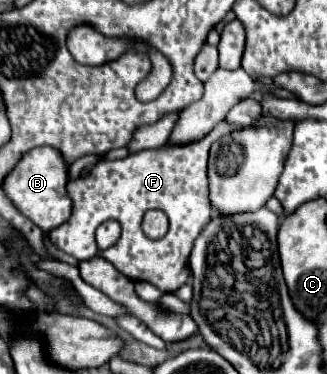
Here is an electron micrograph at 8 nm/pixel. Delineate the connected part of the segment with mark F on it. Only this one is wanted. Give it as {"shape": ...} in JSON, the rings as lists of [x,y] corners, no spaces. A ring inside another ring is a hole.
{"shape":[[[221,121],[221,123],[215,125],[215,129],[211,133],[207,133],[207,137],[203,137],[195,143],[165,145],[165,147],[159,147],[159,149],[131,153],[125,159],[104,160],[96,163],[90,168],[89,173],[68,182],[66,189],[69,197],[73,199],[73,213],[71,213],[67,223],[57,227],[57,231],[51,231],[51,241],[59,249],[63,249],[65,253],[73,255],[79,261],[91,259],[91,257],[95,257],[95,247],[97,247],[95,229],[103,221],[113,219],[121,225],[121,237],[117,239],[117,243],[113,247],[101,251],[103,259],[113,263],[115,269],[119,273],[123,273],[127,279],[147,281],[147,283],[155,285],[157,289],[161,289],[163,293],[177,291],[181,285],[185,285],[191,279],[191,269],[187,265],[191,243],[199,235],[201,227],[209,221],[211,211],[213,211],[211,203],[209,203],[209,183],[207,183],[207,153],[209,153],[209,147],[211,147],[213,141],[217,141],[219,137],[223,137],[223,135],[235,131],[235,129],[241,129],[241,127]],[[149,209],[159,209],[169,217],[169,231],[163,239],[153,241],[141,229],[141,219],[143,219],[145,211],[149,211]]]}

